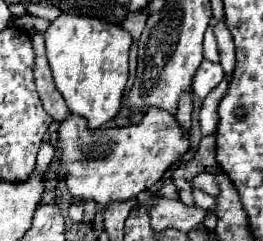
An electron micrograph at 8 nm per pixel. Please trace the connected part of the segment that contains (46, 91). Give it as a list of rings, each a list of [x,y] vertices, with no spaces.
[[[31,33],[31,45],[35,51],[35,67],[33,67],[33,75],[35,75],[35,85],[39,91],[39,97],[43,101],[45,111],[55,119],[61,121],[69,115],[69,109],[65,105],[65,99],[59,95],[53,77],[51,77],[51,69],[45,57],[45,39],[43,33]]]

